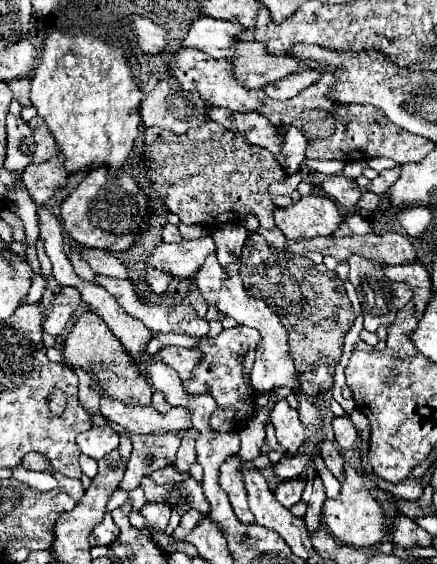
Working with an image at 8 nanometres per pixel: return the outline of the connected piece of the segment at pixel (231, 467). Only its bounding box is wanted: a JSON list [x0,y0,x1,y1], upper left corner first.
[219,455,263,523]

